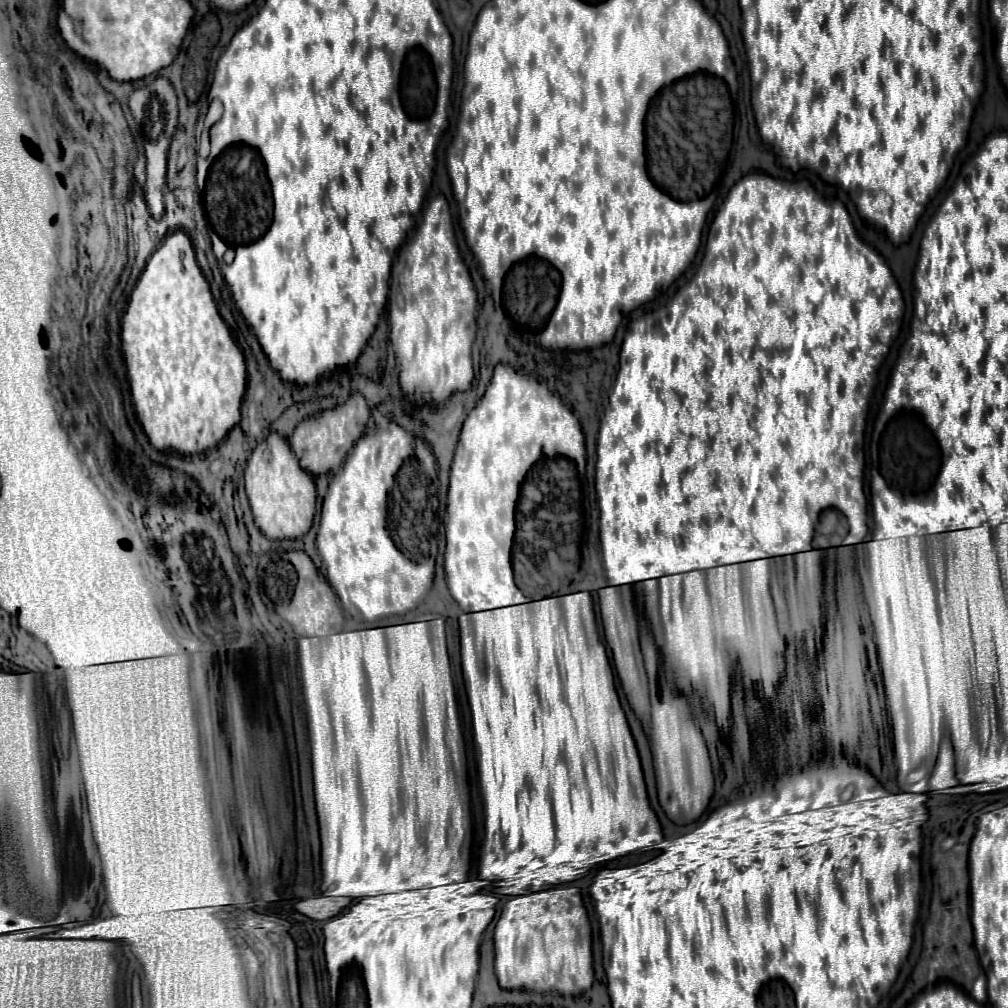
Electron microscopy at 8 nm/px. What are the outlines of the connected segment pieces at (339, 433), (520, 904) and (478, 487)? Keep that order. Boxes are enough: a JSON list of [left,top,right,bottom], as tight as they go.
[[289,394,369,476],[493,886,593,998],[445,364,585,612]]

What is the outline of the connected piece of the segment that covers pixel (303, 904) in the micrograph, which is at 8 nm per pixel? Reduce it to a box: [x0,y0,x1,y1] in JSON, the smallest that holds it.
[295,896,351,920]

